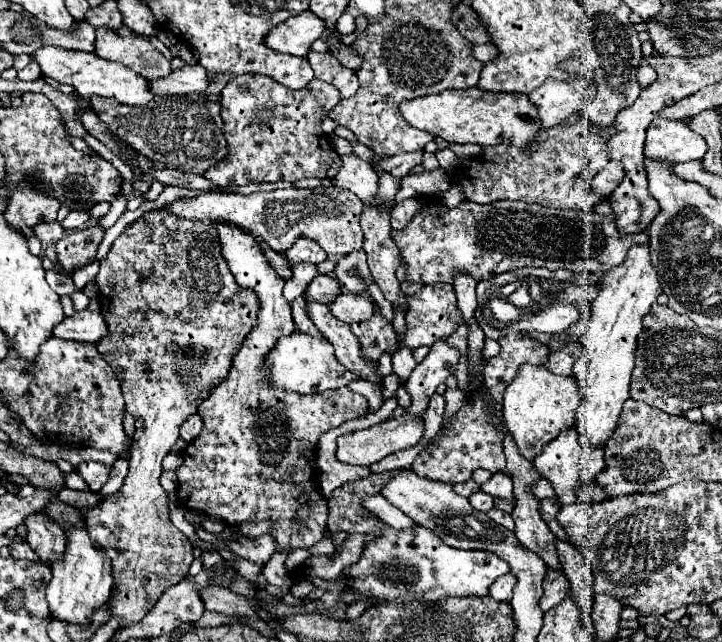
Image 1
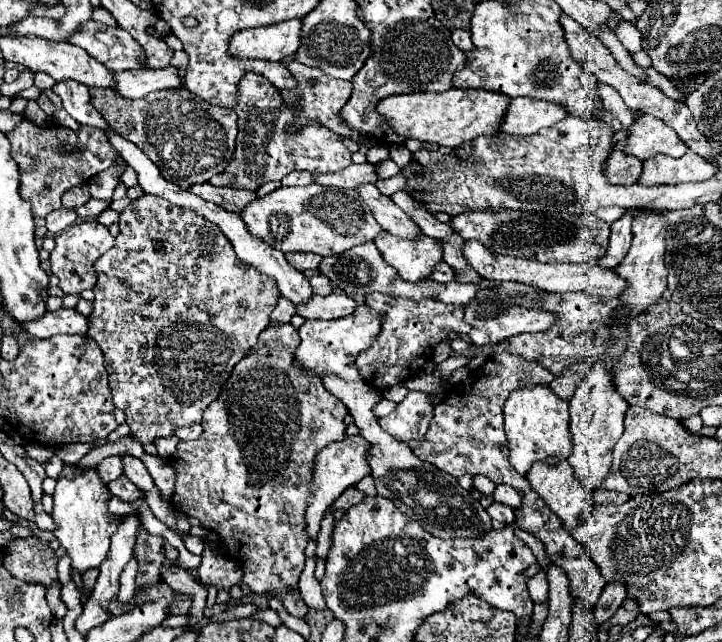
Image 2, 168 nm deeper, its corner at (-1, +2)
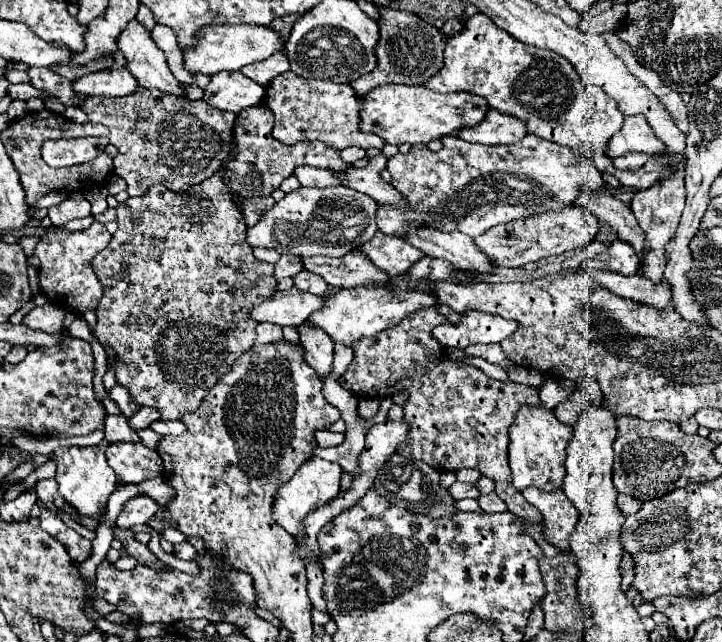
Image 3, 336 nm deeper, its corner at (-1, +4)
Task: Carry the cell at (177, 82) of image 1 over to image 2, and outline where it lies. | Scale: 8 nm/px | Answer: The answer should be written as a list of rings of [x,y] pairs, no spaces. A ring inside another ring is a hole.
[[[129,69],[115,73],[115,93],[123,99],[141,99],[151,91],[179,87],[181,77],[177,69]]]

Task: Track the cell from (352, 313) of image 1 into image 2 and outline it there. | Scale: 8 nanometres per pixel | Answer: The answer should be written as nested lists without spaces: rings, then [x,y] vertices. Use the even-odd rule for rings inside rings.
[[[331,293],[327,297],[313,295],[311,301],[295,305],[295,309],[303,319],[339,319],[353,313],[355,299],[347,297],[345,293]]]

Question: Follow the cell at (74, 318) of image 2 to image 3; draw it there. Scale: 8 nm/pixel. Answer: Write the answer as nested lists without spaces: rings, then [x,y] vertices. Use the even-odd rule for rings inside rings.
[[[45,303],[43,307],[35,307],[33,311],[29,311],[23,317],[23,325],[27,325],[29,329],[37,329],[49,335],[61,335],[63,333],[63,319],[65,313],[59,311],[59,307],[55,303]]]

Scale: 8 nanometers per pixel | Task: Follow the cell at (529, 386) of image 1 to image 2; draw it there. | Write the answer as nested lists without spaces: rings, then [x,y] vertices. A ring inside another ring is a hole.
[[[547,385],[517,389],[505,403],[505,435],[509,445],[509,463],[519,475],[525,475],[533,463],[549,457],[567,459],[571,453],[569,401],[559,399]]]

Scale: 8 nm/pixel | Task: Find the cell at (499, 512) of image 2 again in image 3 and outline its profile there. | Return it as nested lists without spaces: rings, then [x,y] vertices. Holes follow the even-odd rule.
[[[489,493],[489,495],[481,495],[479,499],[479,505],[485,513],[505,513],[509,511],[507,509],[507,503],[497,495],[497,493]]]

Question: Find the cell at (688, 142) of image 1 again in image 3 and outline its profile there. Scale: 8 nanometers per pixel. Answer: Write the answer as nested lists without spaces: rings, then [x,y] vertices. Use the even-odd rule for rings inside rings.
[[[633,115],[633,117],[625,117],[619,133],[611,137],[607,153],[609,157],[619,157],[629,151],[657,155],[663,149],[665,149],[663,141],[657,139],[657,135],[653,135],[653,129],[649,127],[647,119],[643,119],[643,115]]]

